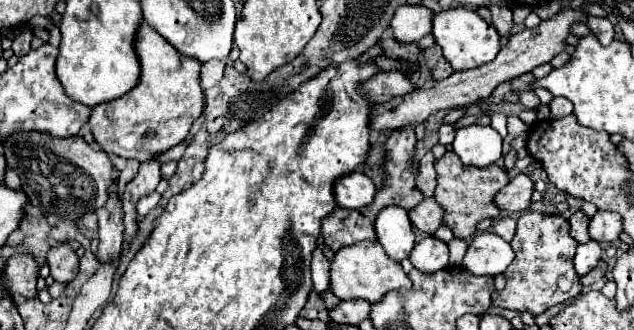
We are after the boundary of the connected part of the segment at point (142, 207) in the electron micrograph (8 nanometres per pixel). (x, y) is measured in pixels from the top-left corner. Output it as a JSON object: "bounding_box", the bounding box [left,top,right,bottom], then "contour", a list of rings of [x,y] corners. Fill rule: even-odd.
{"bounding_box":[137,193,161,217],"contour":[[[151,193],[151,195],[147,195],[147,197],[143,197],[139,203],[137,203],[137,213],[143,217],[143,215],[147,215],[151,209],[155,209],[157,207],[157,203],[161,201],[161,195],[159,193]]]}

